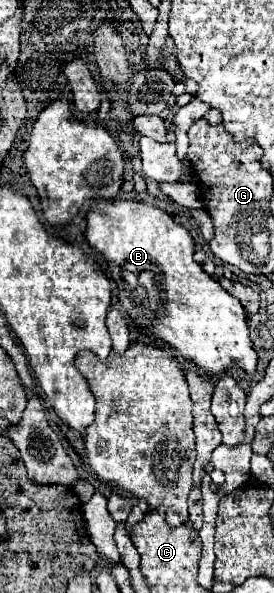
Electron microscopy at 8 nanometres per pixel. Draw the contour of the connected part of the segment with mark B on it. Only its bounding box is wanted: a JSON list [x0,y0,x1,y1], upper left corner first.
[86,200,258,374]

